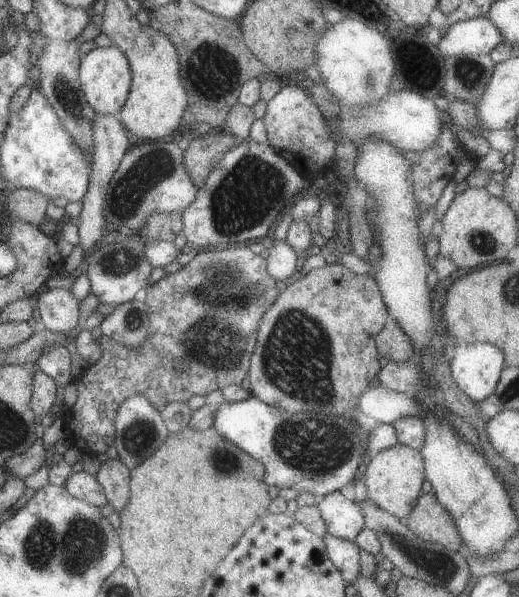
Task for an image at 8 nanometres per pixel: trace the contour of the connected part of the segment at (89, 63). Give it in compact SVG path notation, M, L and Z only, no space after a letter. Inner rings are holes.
M115 46L96 47L81 57L78 68L80 92L90 108L100 115L117 116L128 98L132 79L126 57Z

